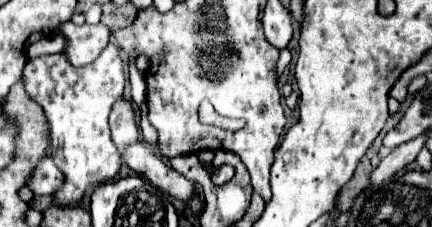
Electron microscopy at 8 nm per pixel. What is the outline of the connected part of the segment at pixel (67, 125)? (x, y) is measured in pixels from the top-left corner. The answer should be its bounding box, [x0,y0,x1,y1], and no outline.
[23,43,125,205]

